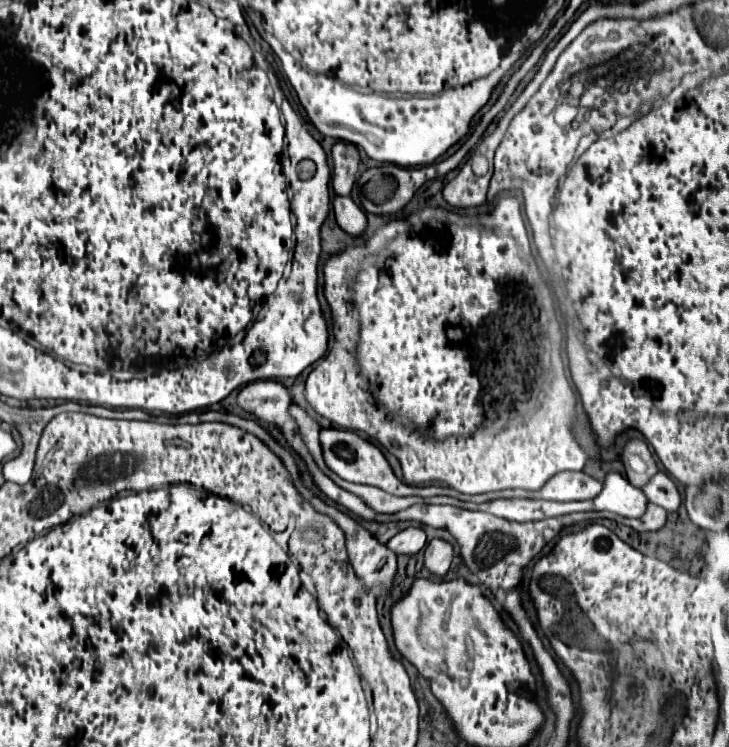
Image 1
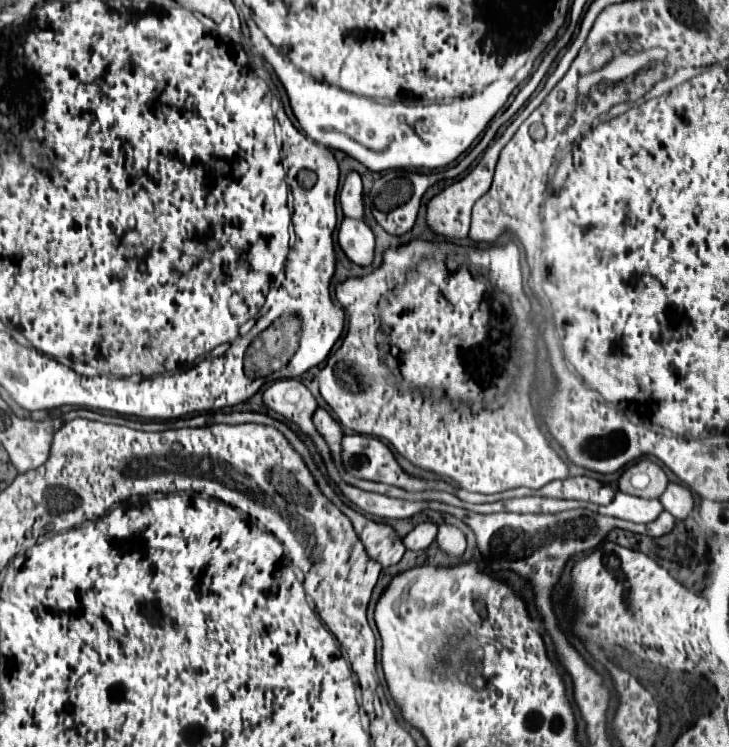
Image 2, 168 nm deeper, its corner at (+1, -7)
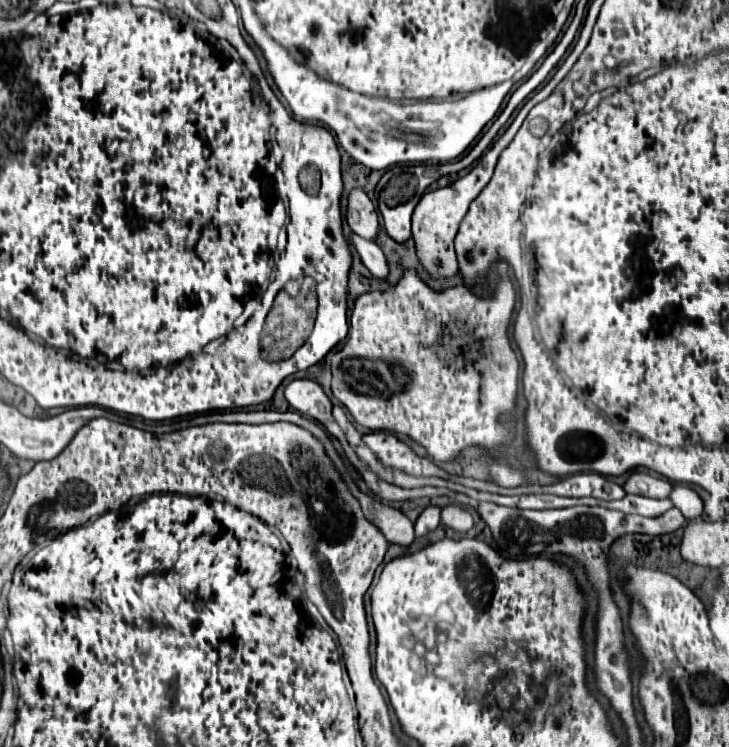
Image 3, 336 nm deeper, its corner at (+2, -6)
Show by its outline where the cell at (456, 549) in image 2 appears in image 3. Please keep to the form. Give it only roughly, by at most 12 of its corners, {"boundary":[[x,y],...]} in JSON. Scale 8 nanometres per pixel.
{"boundary":[[460,505],[442,509],[442,523],[464,535],[474,519]]}

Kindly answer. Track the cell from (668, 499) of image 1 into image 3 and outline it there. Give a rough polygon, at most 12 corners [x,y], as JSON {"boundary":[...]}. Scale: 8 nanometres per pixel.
{"boundary":[[674,485],[670,499],[690,521],[704,511],[698,493]]}

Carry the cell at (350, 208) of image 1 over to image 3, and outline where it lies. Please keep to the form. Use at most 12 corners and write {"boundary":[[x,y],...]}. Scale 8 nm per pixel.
{"boundary":[[350,235],[368,271],[388,277],[388,263],[382,249],[368,239]]}

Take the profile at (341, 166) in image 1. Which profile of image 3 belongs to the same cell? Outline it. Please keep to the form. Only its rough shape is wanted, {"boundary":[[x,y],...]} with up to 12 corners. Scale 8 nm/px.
{"boundary":[[364,189],[350,193],[346,221],[356,235],[376,239],[378,213]]}

